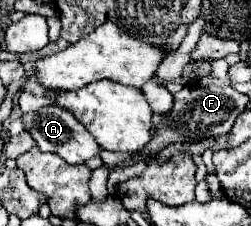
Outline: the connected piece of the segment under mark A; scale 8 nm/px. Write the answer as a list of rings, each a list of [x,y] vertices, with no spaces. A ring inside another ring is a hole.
[[[43,107],[39,111],[23,113],[21,121],[23,121],[23,127],[27,129],[27,133],[33,137],[35,145],[39,147],[39,151],[43,151],[43,153],[55,153],[55,155],[63,157],[71,165],[85,163],[89,157],[99,155],[99,151],[101,151],[101,147],[87,133],[87,129],[69,111],[65,111],[61,107]]]

